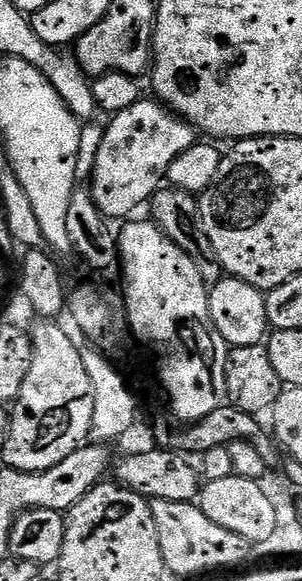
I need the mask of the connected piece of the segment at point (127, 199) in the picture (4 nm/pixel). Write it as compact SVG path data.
M142 99L127 111L112 114L109 126L97 145L97 158L93 161L93 185L91 192L97 210L104 217L128 218L141 204L148 202L162 188L168 178L169 168L179 155L192 145L198 144L199 137L192 125L182 121L156 100Z

